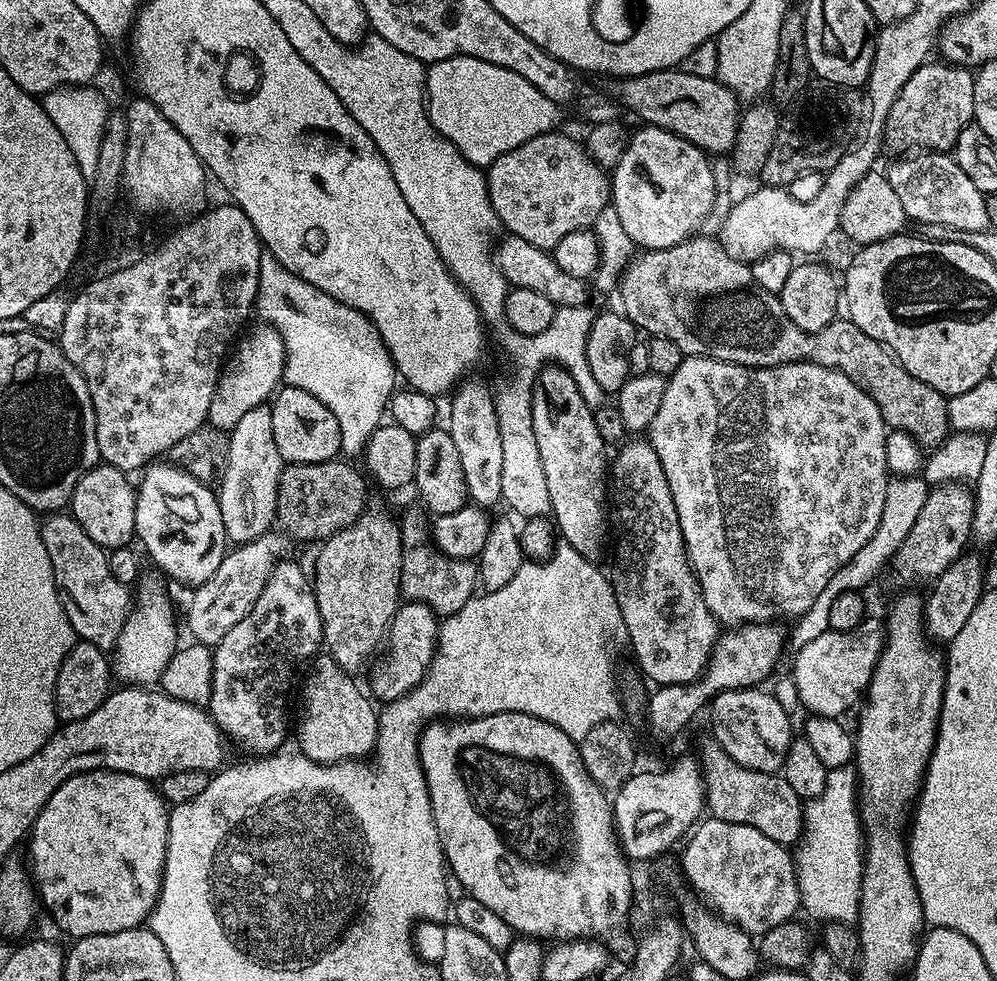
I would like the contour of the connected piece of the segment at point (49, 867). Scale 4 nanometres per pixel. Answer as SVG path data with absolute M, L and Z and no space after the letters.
M79 772L57 788L56 794L36 815L27 841L28 852L32 855L30 872L38 885L38 900L52 911L53 922L64 924L72 938L141 927L152 915L160 893L168 845L169 811L169 805L149 781L125 772Z

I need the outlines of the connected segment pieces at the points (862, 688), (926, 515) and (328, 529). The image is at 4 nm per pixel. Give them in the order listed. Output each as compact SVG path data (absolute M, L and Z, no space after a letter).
M865 618L854 630L845 632L828 632L819 635L812 642L806 643L801 648L795 649L796 661L792 664L790 679L798 686L798 701L805 704L809 713L816 716L843 717L843 712L855 709L861 703L862 697L867 693L868 683L872 681L872 675L876 669L876 663L880 652L884 649L886 639L886 624L883 619L872 620Z
M967 483L937 484L931 489L909 537L892 556L890 568L896 571L900 584L916 584L919 580L935 581L960 556L965 555L972 537L972 519L976 498Z
M333 458L321 464L288 464L281 471L276 519L279 527L289 537L323 542L343 528L350 527L359 516L364 515L369 481L362 475L359 467L351 468L343 462L348 463L343 459Z

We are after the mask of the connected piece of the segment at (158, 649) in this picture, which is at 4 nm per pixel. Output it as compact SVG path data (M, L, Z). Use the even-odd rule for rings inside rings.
M159 575L141 579L134 592L134 607L129 611L126 622L122 626L122 634L118 634L118 642L114 649L114 672L121 681L132 686L152 686L166 670L166 662L176 652L176 608L159 580Z

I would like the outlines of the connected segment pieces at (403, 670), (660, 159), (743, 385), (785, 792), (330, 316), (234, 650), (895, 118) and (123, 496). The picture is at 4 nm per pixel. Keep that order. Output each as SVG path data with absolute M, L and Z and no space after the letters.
M415 602L401 603L386 637L386 651L370 668L370 673L372 672L371 695L377 701L391 702L402 698L410 690L418 687L424 681L424 676L432 665L439 633L440 620L430 606Z
M640 126L637 132L633 131L629 135L628 145L624 148L622 158L616 163L615 169L610 176L610 205L618 212L619 221L622 222L623 229L629 234L637 249L669 248L675 244L680 244L683 240L689 239L699 229L700 223L714 206L715 180L712 173L712 163L713 161L709 159L703 148L694 146L690 141L682 139L681 136L676 136L672 132L667 132L661 128Z
M685 356L684 361L678 366L678 370L674 370L671 376L667 377L662 394L662 406L658 406L658 414L654 414L654 422L646 429L646 436L652 449L658 454L658 462L662 462L662 470L666 470L666 482L670 482L670 494L674 498L674 506L678 510L678 522L682 526L682 536L688 551L688 560L692 563L692 570L695 572L696 580L700 583L700 589L706 598L706 606L716 615L716 619L721 625L767 624L783 621L783 616L797 618L803 615L806 610L810 610L815 598L825 589L835 572L850 562L854 554L858 553L858 550L870 541L871 535L877 530L879 520L882 518L887 484L890 479L888 463L886 462L886 438L888 437L886 425L876 403L849 376L842 374L837 368L818 366L807 360L799 360L796 364L779 364L773 368L747 368L741 364L731 364L725 360L715 360L709 356Z
M714 738L700 744L698 761L703 769L706 808L713 817L722 822L744 823L760 830L774 842L792 846L799 841L804 830L804 809L798 794L790 790L790 782L775 772L755 772L743 768Z
M267 254L260 257L260 273L258 274L258 294L255 311L260 312L259 319L270 323L282 334L284 343L284 378L283 383L290 388L306 390L306 394L314 394L334 418L338 418L340 431L340 452L345 457L359 457L368 445L368 439L379 428L386 416L393 392L398 388L398 373L392 362L392 355L380 337L380 331L368 317L330 298L318 286L310 286L298 274L286 270L273 256Z
M292 558L279 560L274 566L274 570L270 574L270 578L266 582L266 586L262 586L262 594L258 594L258 602L254 602L254 610L250 610L250 614L246 614L246 618L242 618L242 622L238 622L238 626L234 626L234 630L230 630L230 634L226 634L226 638L222 638L222 642L215 645L212 661L214 662L214 682L212 683L212 693L210 694L210 702L206 705L207 711L210 713L212 720L220 731L224 733L229 741L237 740L242 747L248 751L248 754L272 754L277 751L276 748L288 736L288 695L292 692L292 679L296 676L300 664L307 665L321 651L324 643L324 631L322 630L322 618L318 610L318 602L316 595L312 589L312 582L309 573L304 573L304 568L300 564L295 564Z
M926 62L914 74L910 82L902 86L898 102L890 110L884 123L883 143L897 154L909 150L935 150L947 153L955 149L958 134L973 123L974 82L973 73L967 67L951 62L932 64Z
M103 462L91 468L72 495L71 515L90 534L90 538L101 548L111 550L123 548L133 543L136 536L136 494L137 489L129 477L114 466Z

